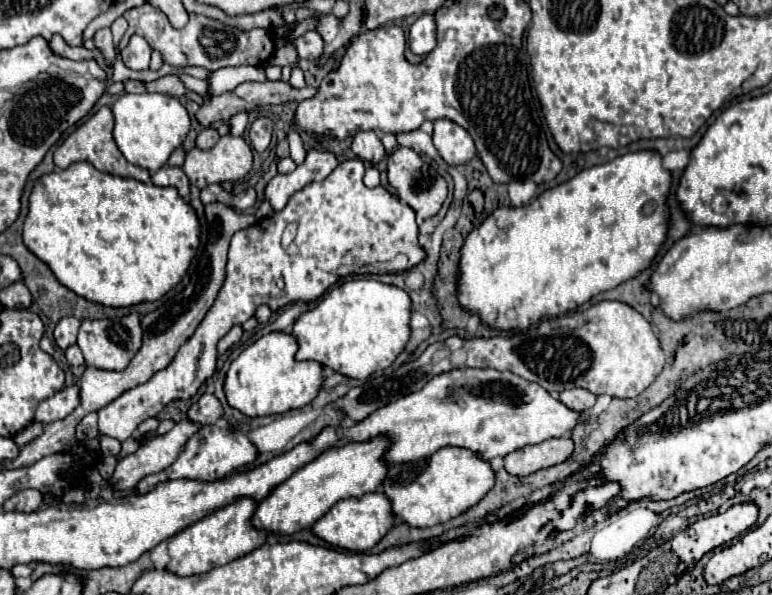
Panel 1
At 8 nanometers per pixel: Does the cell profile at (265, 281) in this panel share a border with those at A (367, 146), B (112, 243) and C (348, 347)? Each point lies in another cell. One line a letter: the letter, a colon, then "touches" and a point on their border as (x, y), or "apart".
A: touches (361, 160)
B: apart
C: touches (336, 283)

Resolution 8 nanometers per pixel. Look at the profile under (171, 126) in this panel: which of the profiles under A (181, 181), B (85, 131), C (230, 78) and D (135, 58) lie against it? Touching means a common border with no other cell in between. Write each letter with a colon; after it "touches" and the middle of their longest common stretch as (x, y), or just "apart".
A: touches (160, 168)
B: touches (119, 148)
C: apart
D: apart

